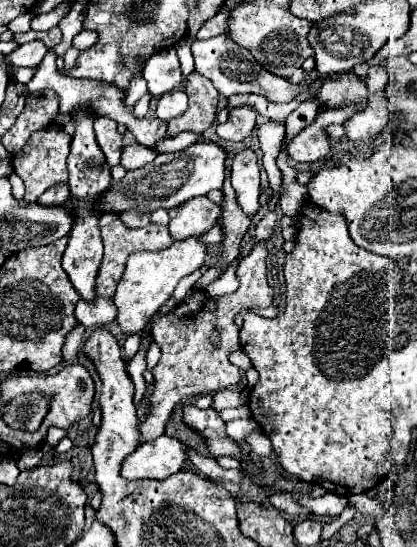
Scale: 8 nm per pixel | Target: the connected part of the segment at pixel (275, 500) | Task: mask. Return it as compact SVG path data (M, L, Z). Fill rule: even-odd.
M274 493L268 497L270 505L280 509L280 511L286 511L290 515L308 515L308 511L304 507L298 507L294 501L288 499L288 493Z

